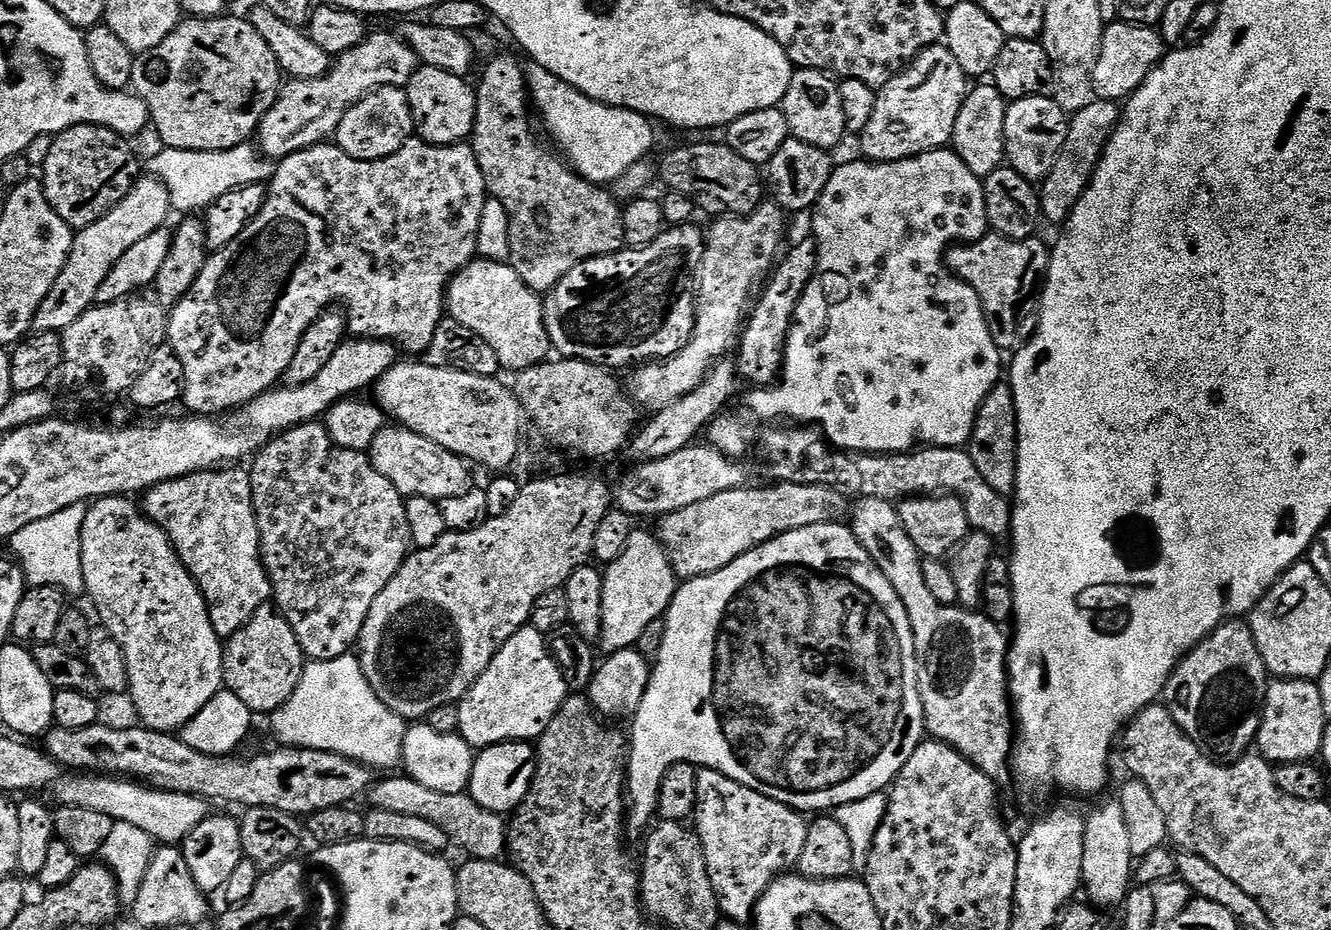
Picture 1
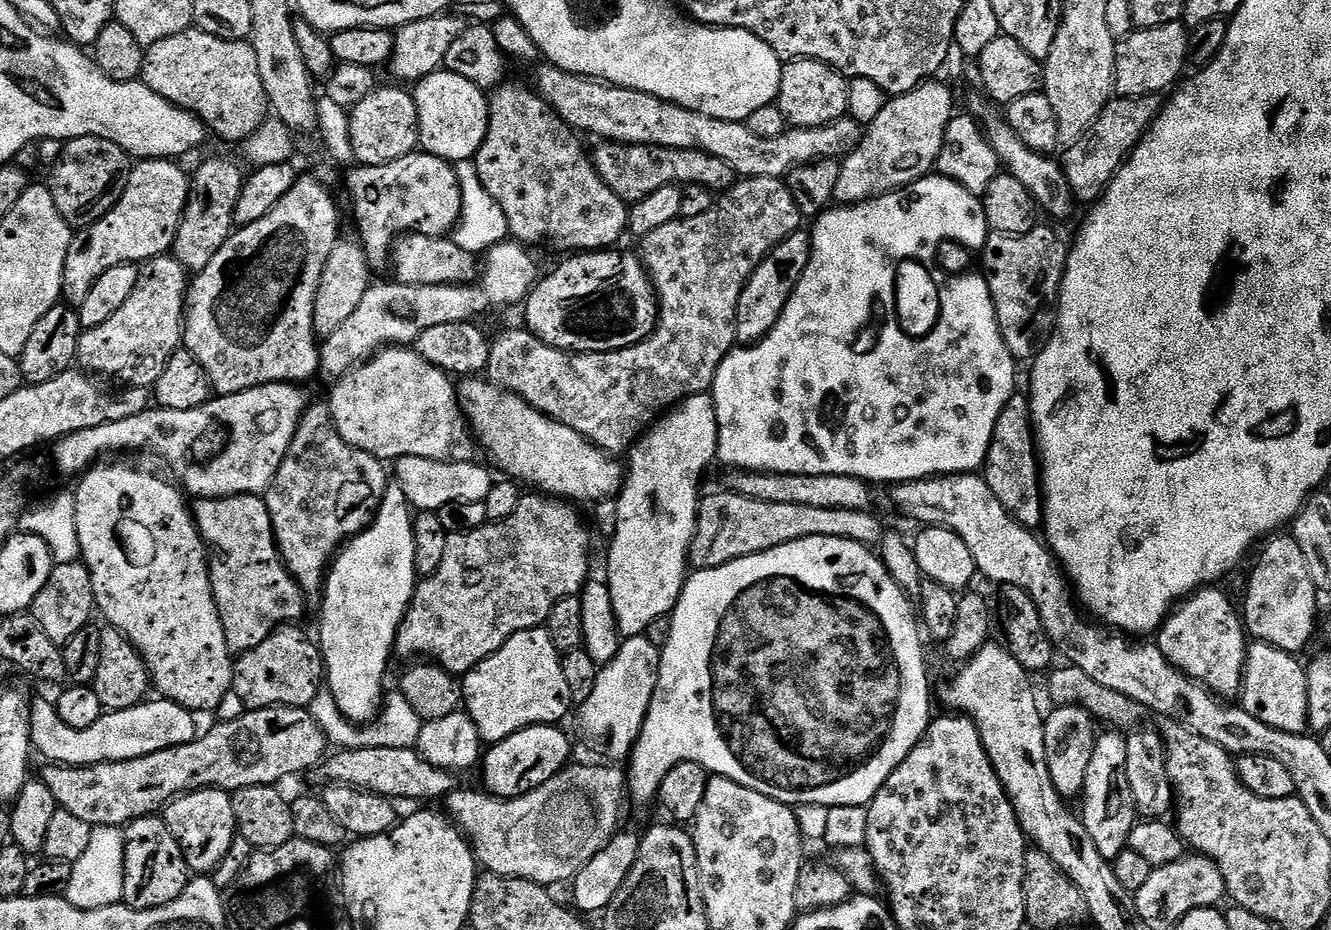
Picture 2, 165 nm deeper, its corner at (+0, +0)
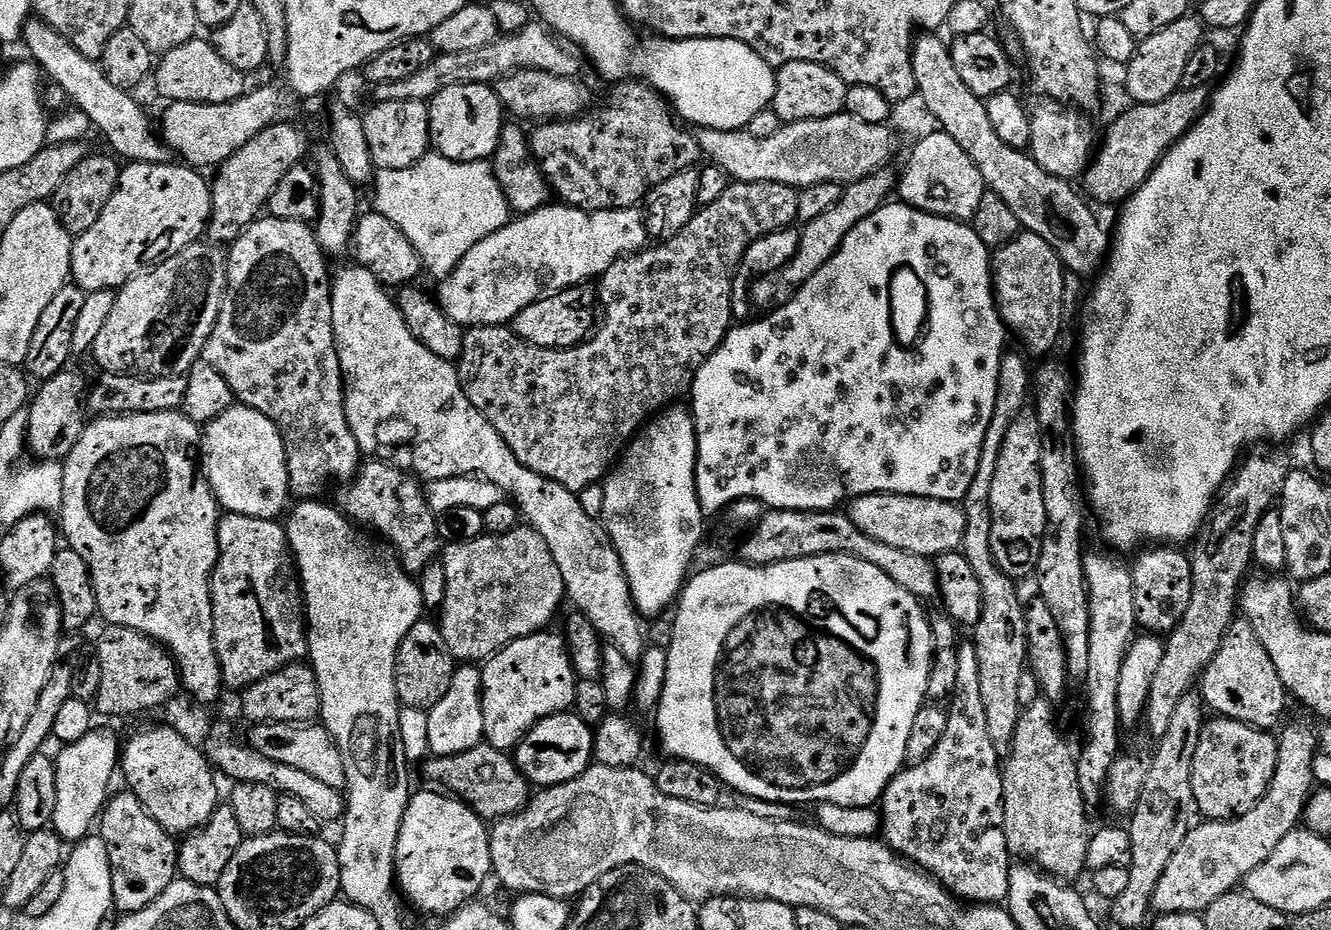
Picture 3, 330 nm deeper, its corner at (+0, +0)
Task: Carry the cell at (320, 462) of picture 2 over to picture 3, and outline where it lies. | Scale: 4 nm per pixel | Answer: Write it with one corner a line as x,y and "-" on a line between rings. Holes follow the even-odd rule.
269,215
254,221
239,238
231,241
228,252
228,295
224,298
220,317
214,326
214,334
210,334
203,355
203,359
209,360
214,366
218,366
218,370
222,370
222,374
226,374
226,382
230,382
237,401
243,407
267,410
272,419
279,424
288,446
288,477
292,483
290,492
293,497
300,500
323,497
323,492
331,486
332,480
351,481
362,464
362,459
360,460
362,449
354,438
354,430
350,428
344,405
346,395
344,371
340,365
340,349
336,346
336,335
332,325
332,280
330,272
328,276
328,264
324,259
326,259
326,253
316,241
316,234
311,223
303,220
283,220

